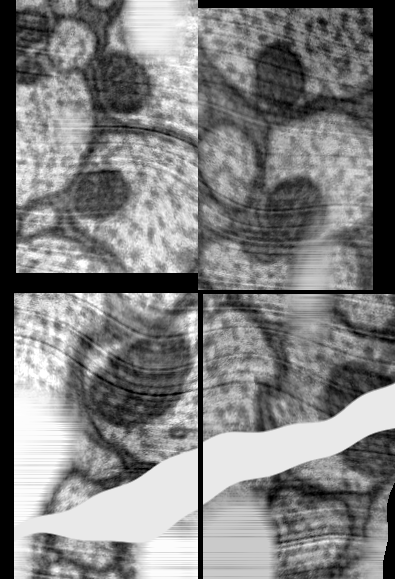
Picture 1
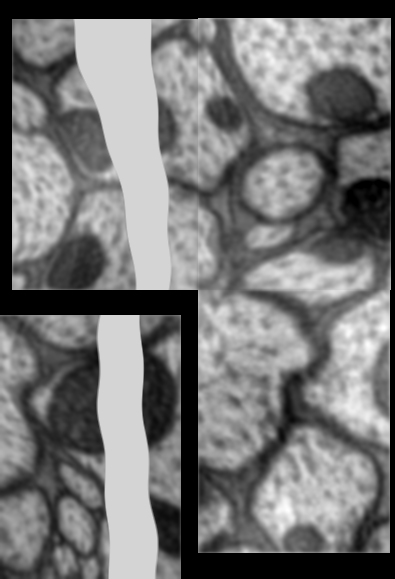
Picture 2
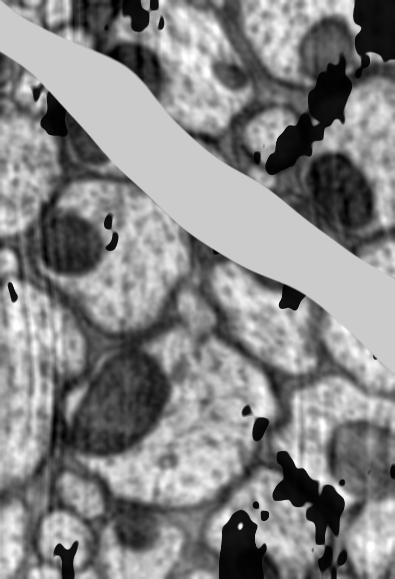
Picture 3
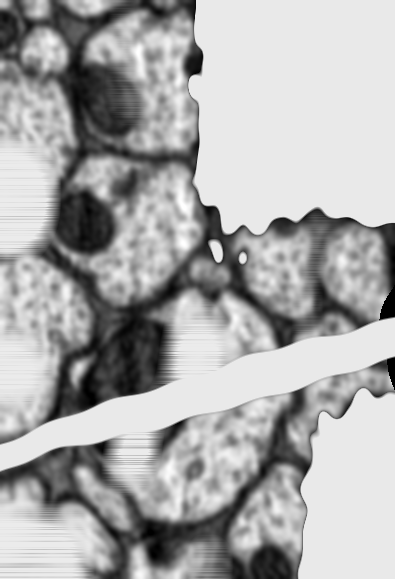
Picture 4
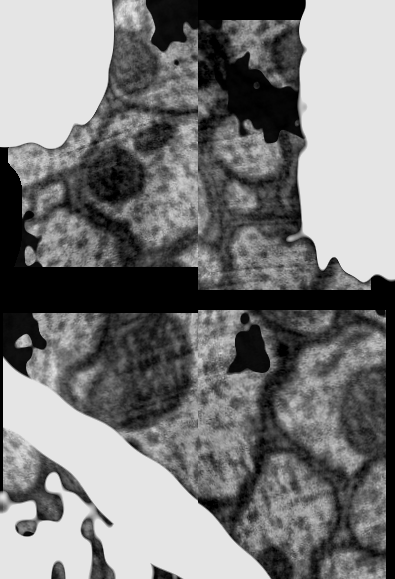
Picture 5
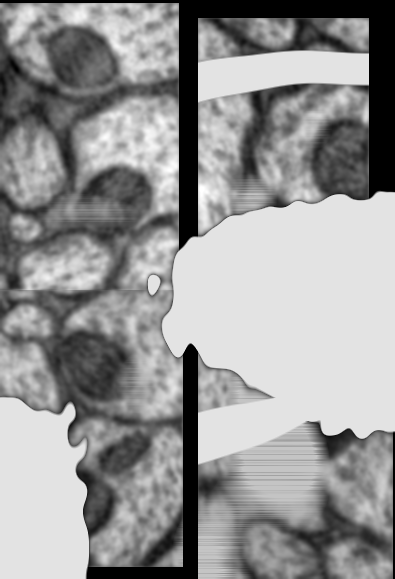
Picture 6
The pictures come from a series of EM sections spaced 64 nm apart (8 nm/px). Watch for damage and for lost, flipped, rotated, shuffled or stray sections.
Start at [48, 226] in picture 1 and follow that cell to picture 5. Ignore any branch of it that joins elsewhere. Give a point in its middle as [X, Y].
[52, 195]

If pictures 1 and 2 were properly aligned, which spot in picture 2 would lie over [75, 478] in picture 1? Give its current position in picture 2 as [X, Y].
[70, 499]

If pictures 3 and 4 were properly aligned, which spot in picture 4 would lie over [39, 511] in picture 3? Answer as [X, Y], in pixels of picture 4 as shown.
[56, 494]

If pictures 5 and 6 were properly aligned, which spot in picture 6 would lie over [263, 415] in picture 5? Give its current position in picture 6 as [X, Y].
[245, 171]

